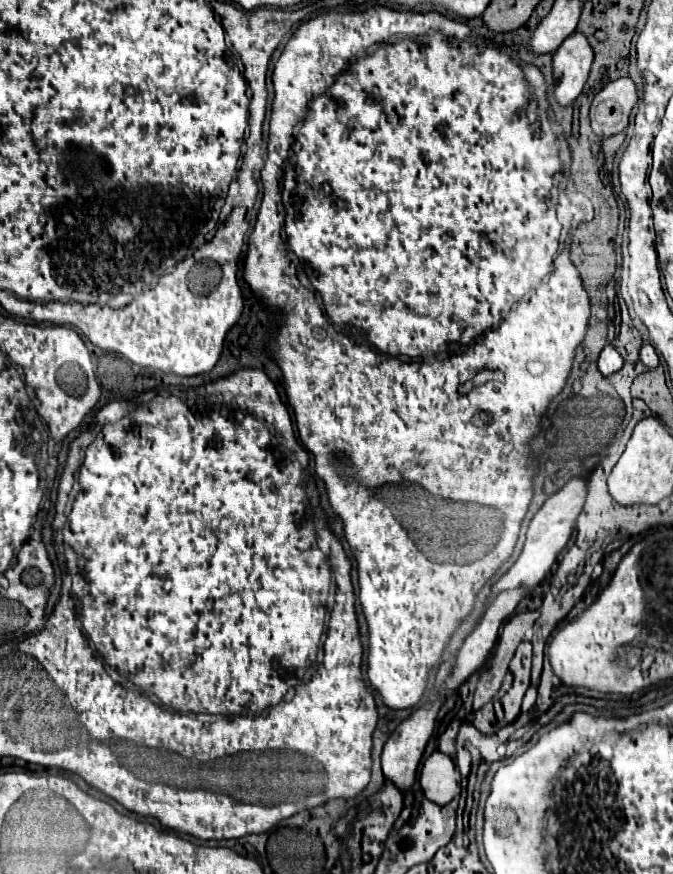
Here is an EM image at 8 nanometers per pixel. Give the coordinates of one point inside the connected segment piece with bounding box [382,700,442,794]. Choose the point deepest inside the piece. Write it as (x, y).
(402, 753)

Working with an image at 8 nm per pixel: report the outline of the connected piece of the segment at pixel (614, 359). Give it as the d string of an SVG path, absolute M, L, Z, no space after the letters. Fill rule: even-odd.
M606 344L604 350L602 350L602 354L600 354L600 360L598 360L600 372L602 372L604 376L614 374L614 372L618 372L618 370L622 368L622 364L624 364L624 360L622 360L620 352L618 352L614 346Z

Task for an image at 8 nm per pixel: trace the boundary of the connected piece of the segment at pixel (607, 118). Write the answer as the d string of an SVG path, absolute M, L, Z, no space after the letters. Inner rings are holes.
M630 76L606 84L592 102L590 122L592 130L600 136L612 136L628 126L630 112L638 102L638 90Z

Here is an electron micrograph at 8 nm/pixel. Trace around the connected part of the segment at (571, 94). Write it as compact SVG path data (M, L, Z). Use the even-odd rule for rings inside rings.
M582 32L570 34L554 52L554 96L562 106L572 104L580 96L588 80L592 58L594 52Z

